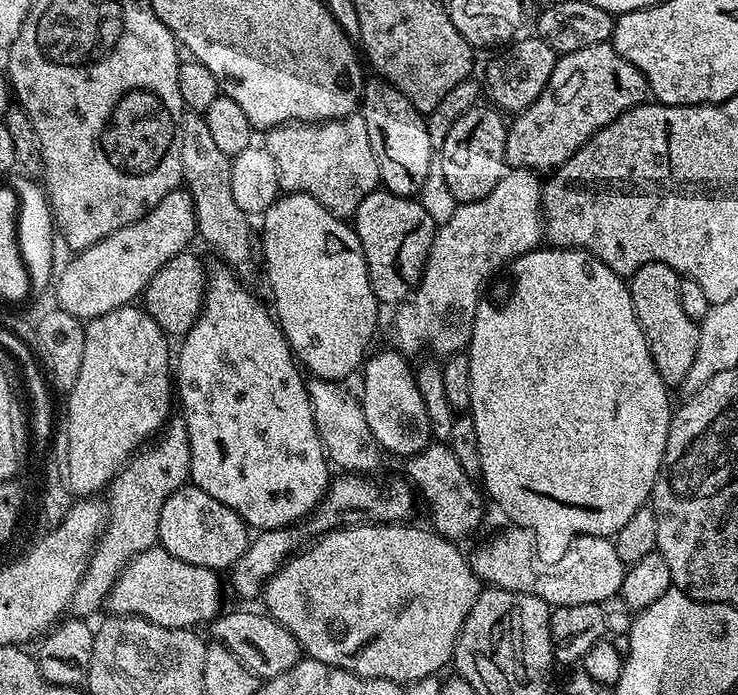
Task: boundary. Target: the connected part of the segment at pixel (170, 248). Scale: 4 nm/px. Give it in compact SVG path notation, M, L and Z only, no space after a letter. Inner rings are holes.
M183 187L175 188L173 192L166 194L166 198L162 198L162 202L158 202L158 206L154 206L154 210L150 210L138 222L130 222L130 226L122 226L122 230L114 230L114 234L102 238L102 242L94 242L94 246L75 253L71 257L73 260L64 269L60 268L55 277L55 303L62 310L66 310L66 314L74 314L79 320L85 322L98 318L115 308L131 305L135 301L132 299L135 296L137 299L141 295L144 285L153 274L162 266L166 266L170 258L185 251L191 245L188 243L192 239L195 241L197 236L192 196Z

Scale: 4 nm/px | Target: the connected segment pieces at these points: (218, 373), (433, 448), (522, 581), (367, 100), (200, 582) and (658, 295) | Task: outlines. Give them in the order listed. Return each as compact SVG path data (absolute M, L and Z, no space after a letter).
M227 266L219 267L214 269L213 272L211 269L207 273L204 310L194 322L194 326L179 341L180 353L177 356L175 353L174 356L174 380L179 385L179 403L180 400L184 403L182 419L184 425L188 427L188 437L190 438L190 480L196 487L206 490L206 494L210 494L210 498L218 498L218 502L230 506L230 510L238 513L249 529L265 532L275 528L286 528L311 516L316 511L320 501L324 499L324 495L328 493L328 485L330 483L328 468L330 469L330 461L316 429L314 414L308 401L305 377L300 377L301 369L298 367L298 361L293 356L292 347L289 346L288 340L285 338L275 315L269 309L268 312L264 309L263 302L254 293L247 292L240 285L243 283L241 283L231 268Z
M433 442L416 456L411 457L407 464L406 474L409 481L419 495L421 492L428 504L433 531L456 542L459 541L458 538L470 535L481 524L485 500L483 491L477 486L473 477L462 469L461 463L449 445Z
M507 526L501 532L493 534L489 540L484 540L473 552L470 552L470 563L474 574L485 585L511 592L530 594L534 598L542 598L552 608L562 606L586 606L587 604L607 605L611 596L615 597L620 591L626 566L618 556L615 543L606 536L575 536L572 548L558 562L542 562L538 558L536 537L526 528Z
M376 76L365 83L358 114L366 122L370 146L374 146L378 158L381 185L399 196L415 197L434 162L425 113L418 111L414 102L410 102L395 86Z
M159 546L134 557L118 574L106 601L107 607L118 616L141 616L167 628L191 628L207 625L222 611L220 580L211 568L194 566L174 558Z
M646 262L646 266L639 268L627 281L630 298L634 302L634 314L642 326L644 336L648 339L648 349L654 358L654 366L658 370L662 382L669 386L679 386L686 378L686 374L690 374L694 354L698 354L698 338L700 337L699 323L694 316L692 320L691 314L684 309L684 300L680 297L680 283L682 283L680 273L662 262Z

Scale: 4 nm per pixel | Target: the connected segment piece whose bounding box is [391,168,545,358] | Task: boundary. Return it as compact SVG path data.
M512 168L505 171L504 177L486 194L486 198L478 198L478 202L457 204L450 222L439 225L436 237L430 246L428 260L424 264L424 277L407 302L395 309L396 317L392 320L392 344L397 352L405 356L415 357L415 352L429 348L437 352L440 358L455 356L467 349L472 341L474 318L478 314L478 306L482 299L484 287L488 284L492 272L516 259L521 252L530 252L541 243L545 235L544 214L542 210L542 180L533 169Z

